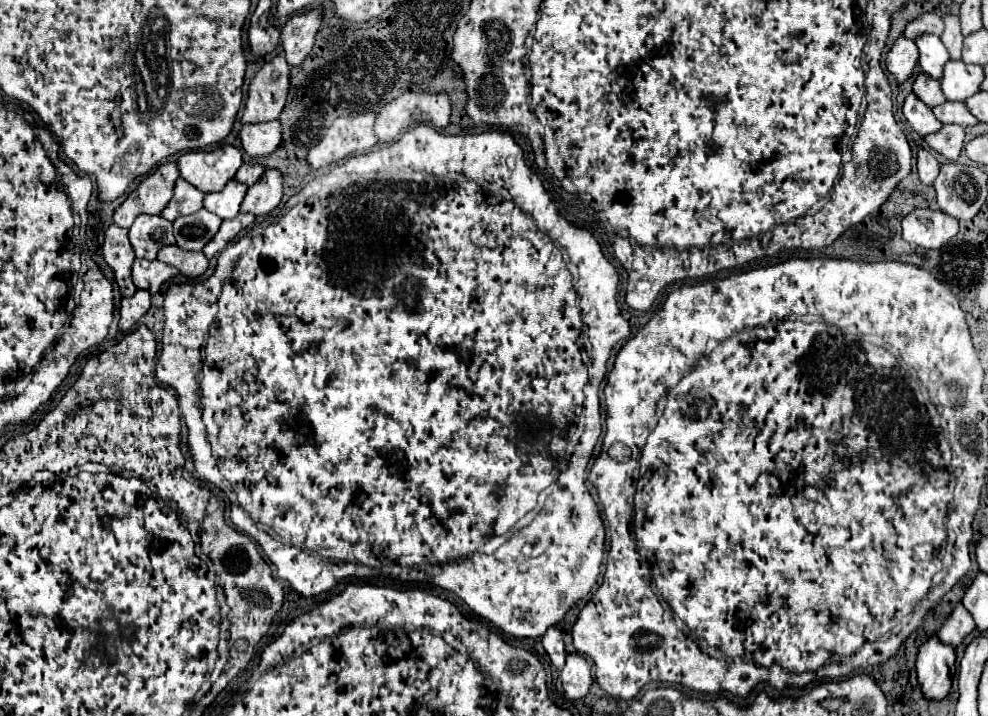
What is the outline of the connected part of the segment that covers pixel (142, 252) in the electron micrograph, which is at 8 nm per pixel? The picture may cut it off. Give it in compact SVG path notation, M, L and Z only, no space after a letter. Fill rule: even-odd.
M141 214L129 228L129 242L137 258L155 260L157 252L163 246L175 244L175 238L171 232L171 224L165 218Z

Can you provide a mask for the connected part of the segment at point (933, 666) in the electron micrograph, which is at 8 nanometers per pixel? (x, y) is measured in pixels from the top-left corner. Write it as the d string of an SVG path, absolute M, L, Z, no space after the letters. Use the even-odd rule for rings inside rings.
M937 636L929 638L917 654L917 678L927 700L943 700L951 692L951 676L955 674L955 652L941 644Z

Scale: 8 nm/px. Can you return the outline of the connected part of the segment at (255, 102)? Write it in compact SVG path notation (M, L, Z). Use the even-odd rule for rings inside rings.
M277 56L271 62L263 64L263 68L249 84L247 102L239 118L243 126L279 118L289 92L289 70L291 66L283 56Z

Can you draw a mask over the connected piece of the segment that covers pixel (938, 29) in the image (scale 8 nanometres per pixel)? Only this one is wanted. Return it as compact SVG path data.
M925 14L925 16L909 22L909 26L905 30L905 38L917 40L921 34L941 36L943 34L943 20L937 14Z

